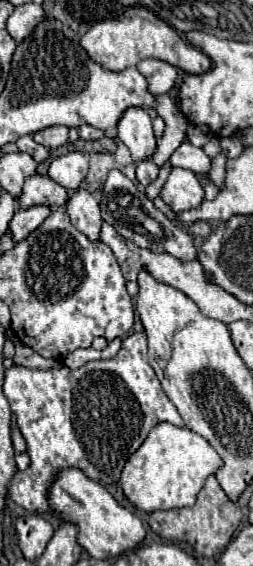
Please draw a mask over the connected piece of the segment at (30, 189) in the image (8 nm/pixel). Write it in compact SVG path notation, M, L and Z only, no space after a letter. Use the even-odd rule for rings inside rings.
M33 175L25 181L23 193L17 201L25 209L33 205L47 205L51 209L57 209L57 207L63 207L65 201L69 201L69 193L49 177Z

